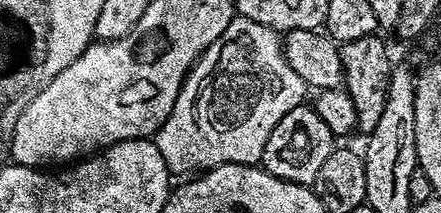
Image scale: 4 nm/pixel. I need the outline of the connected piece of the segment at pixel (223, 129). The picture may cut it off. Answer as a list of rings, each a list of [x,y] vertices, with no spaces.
[[[236,17],[223,35],[198,56],[187,73],[171,115],[163,121],[156,134],[160,157],[164,157],[166,166],[174,173],[198,173],[203,169],[219,167],[221,163],[257,164],[280,117],[303,106],[305,99],[302,98],[306,94],[306,82],[286,60],[283,36],[256,21]]]

